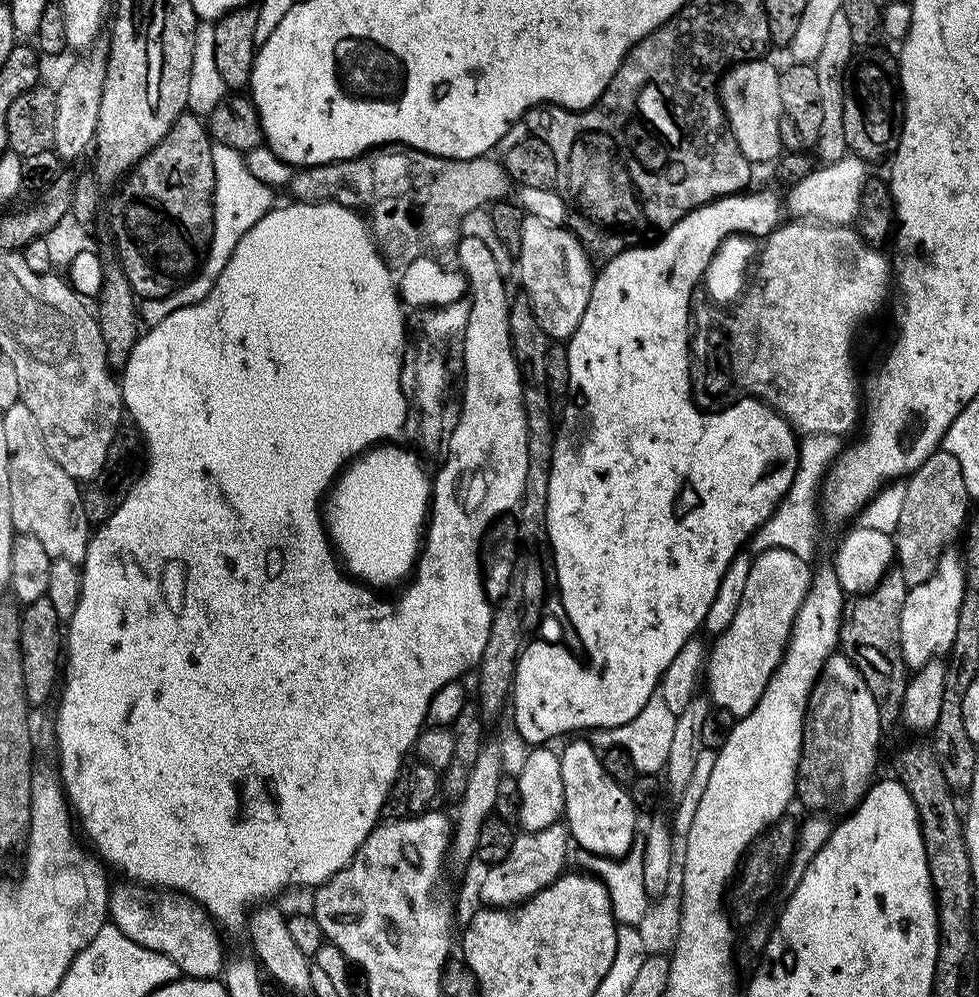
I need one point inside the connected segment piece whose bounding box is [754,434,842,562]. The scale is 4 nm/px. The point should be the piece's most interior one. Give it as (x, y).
(795, 525)

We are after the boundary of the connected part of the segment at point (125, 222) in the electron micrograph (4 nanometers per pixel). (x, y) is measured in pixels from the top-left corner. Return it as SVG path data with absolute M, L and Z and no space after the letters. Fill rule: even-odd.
M185 114L180 116L174 122L174 126L166 134L166 138L162 138L162 142L158 142L158 146L154 146L154 150L150 150L143 158L134 165L133 168L123 177L122 183L119 185L120 193L116 196L116 201L108 208L108 220L112 223L112 236L116 239L116 252L120 255L118 267L124 271L125 278L130 282L132 291L137 297L149 300L150 298L162 298L166 294L170 294L174 290L178 290L191 280L197 272L200 271L200 265L204 263L204 257L208 254L210 246L210 238L214 230L214 218L218 213L214 210L212 199L214 198L214 190L216 189L216 179L214 178L214 170L218 166L218 160L212 157L212 148L214 149L214 141L210 135L209 129L196 116Z

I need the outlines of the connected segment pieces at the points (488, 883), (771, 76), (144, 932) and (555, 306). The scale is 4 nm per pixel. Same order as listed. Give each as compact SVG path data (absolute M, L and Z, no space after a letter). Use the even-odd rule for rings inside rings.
M557 822L537 832L521 831L510 846L510 854L502 862L491 865L483 881L480 899L494 908L511 908L523 900L529 900L560 876L565 875L564 863L568 860L570 835L563 823Z
M759 58L757 60L745 60L736 62L732 69L720 80L718 87L718 101L723 111L725 120L728 121L728 128L732 132L732 137L738 142L742 154L753 166L759 164L771 165L780 159L784 140L780 136L780 126L784 116L784 107L782 98L778 94L778 82L780 81L780 72L772 64L767 64L767 59Z
M120 882L117 888L115 885L111 889L108 915L111 923L122 930L126 938L138 942L138 946L146 946L146 950L166 954L185 977L197 980L216 978L225 967L224 948L220 945L221 933L217 925L196 901L179 892L161 894L157 889L136 882Z
M525 215L520 250L515 257L516 268L520 271L520 284L524 287L523 295L532 308L538 326L552 342L566 342L572 337L574 330L578 330L578 322L582 322L582 314L586 314L586 302L590 302L590 290L594 279L594 267L592 268L591 262L588 261L589 249L575 231L567 232L566 229L567 227L559 224L547 224L538 218Z

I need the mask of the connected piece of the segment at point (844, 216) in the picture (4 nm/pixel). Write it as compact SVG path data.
M847 154L836 163L827 163L806 175L802 182L787 189L786 208L793 212L793 217L807 218L812 222L848 226L855 221L859 212L860 199L863 197L864 186L869 179L865 161L859 156Z

